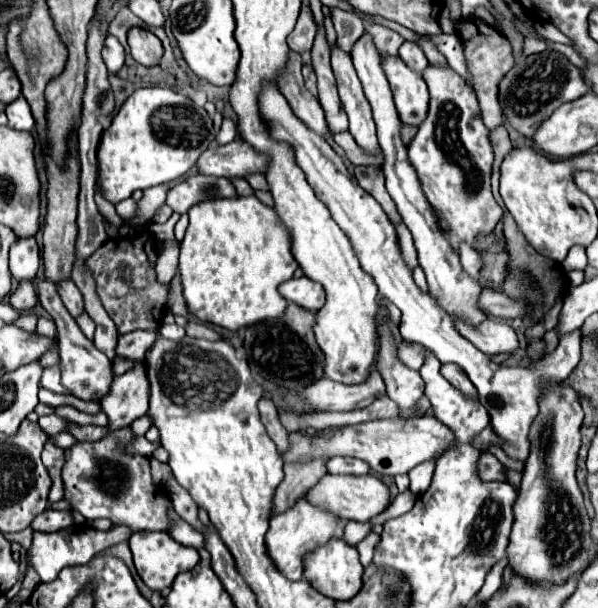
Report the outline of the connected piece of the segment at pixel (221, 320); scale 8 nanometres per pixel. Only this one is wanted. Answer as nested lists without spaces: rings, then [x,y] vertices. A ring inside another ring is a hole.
[[[257,196],[217,198],[195,204],[189,210],[189,228],[181,242],[179,272],[183,280],[187,310],[195,318],[227,330],[247,328],[267,318],[281,318],[287,302],[277,294],[277,286],[289,280],[297,266],[299,264],[291,254],[291,234],[287,234],[287,228],[283,226],[283,222],[279,222],[275,210],[259,202]]]

